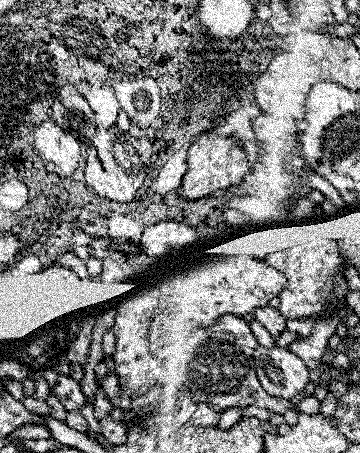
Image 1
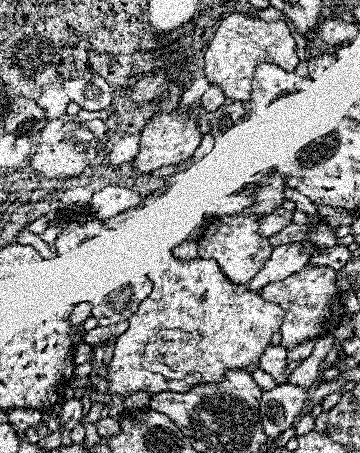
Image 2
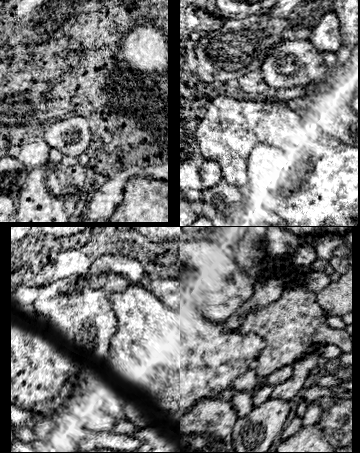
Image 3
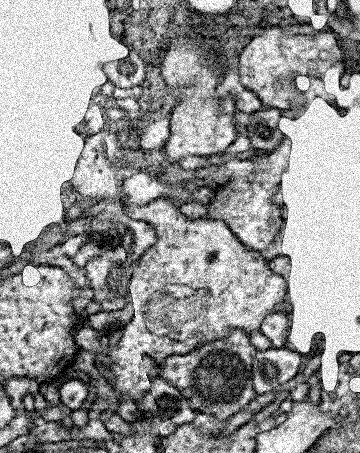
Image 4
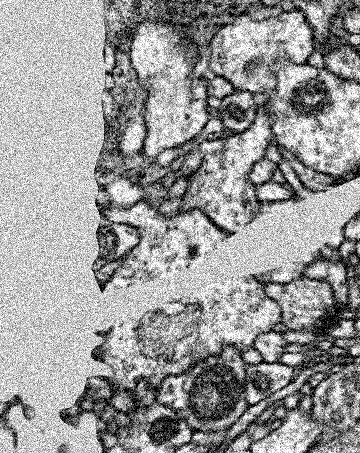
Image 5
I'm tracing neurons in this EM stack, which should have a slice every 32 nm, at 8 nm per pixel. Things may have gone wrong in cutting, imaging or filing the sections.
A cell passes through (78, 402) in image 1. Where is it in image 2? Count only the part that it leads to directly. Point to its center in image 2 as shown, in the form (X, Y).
(72, 413)

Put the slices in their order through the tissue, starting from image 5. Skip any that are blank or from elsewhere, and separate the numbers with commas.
5, 4, 2, 1, 3

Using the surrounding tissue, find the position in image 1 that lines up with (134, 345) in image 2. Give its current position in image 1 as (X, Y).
(135, 325)

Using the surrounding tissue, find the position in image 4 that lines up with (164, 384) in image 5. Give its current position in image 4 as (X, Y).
(168, 362)

